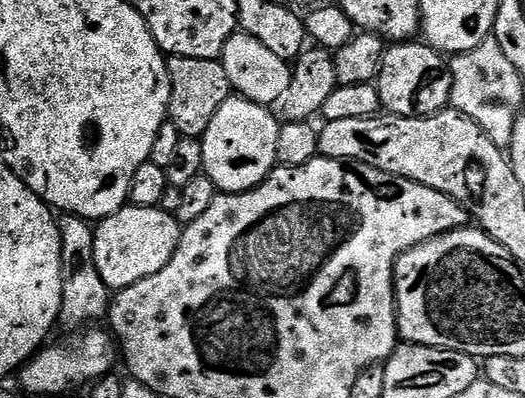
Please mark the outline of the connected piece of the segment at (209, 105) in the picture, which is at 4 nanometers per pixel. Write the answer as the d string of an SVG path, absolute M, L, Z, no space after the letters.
M182 56L169 57L167 63L170 76L167 121L172 122L174 128L178 128L180 137L203 139L206 128L210 128L210 120L214 120L214 112L218 112L218 108L222 108L222 104L226 104L226 100L234 94L223 61L215 58L198 60L190 56Z

